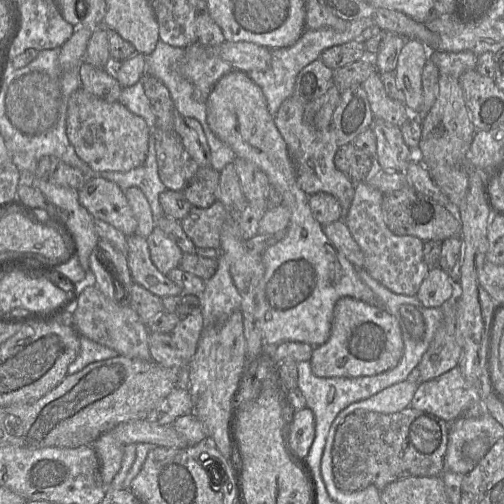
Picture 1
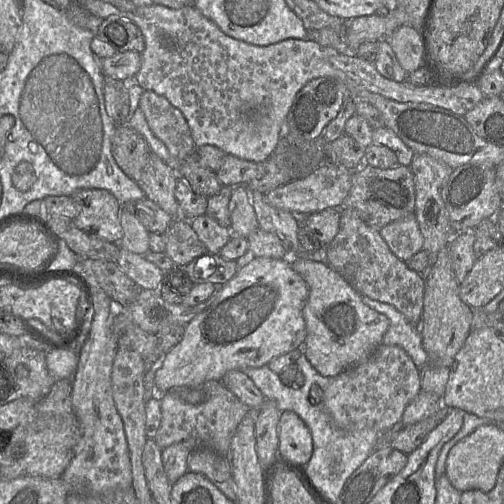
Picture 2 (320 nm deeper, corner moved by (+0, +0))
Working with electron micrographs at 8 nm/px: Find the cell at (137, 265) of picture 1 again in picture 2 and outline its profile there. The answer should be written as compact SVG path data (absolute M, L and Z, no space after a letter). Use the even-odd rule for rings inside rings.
M206 252L185 265L185 270L194 284L212 283L222 286L235 276L240 268L239 262L227 260L220 254Z

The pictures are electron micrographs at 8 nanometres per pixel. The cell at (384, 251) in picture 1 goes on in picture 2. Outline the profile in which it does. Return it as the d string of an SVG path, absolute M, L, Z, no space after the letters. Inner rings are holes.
M415 214L387 224L379 233L391 252L404 262L423 249L423 236Z

